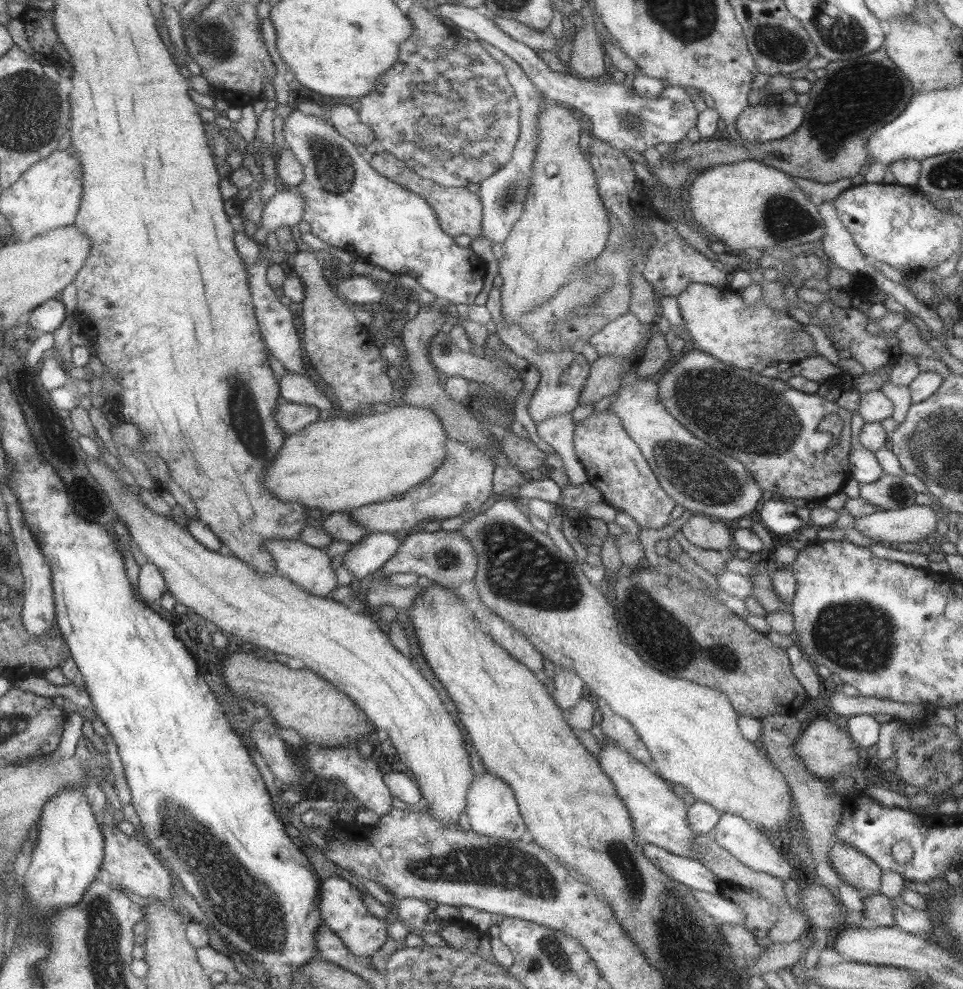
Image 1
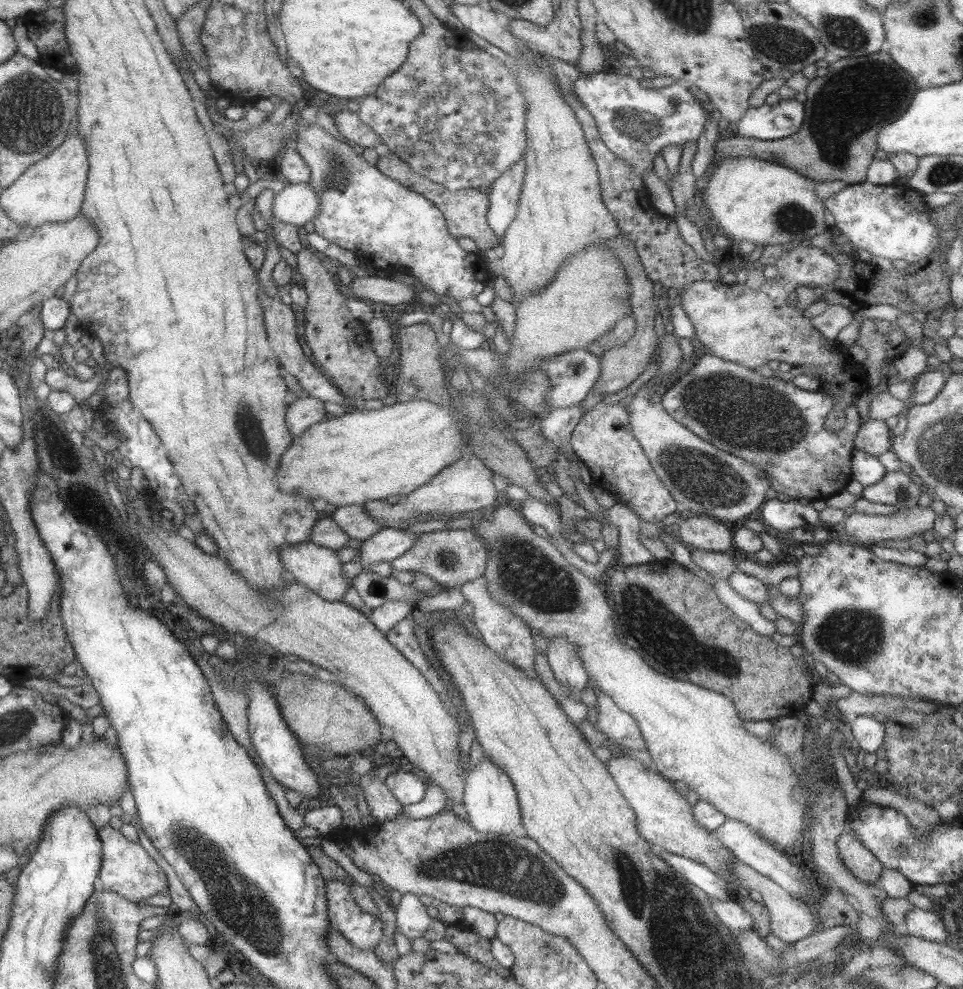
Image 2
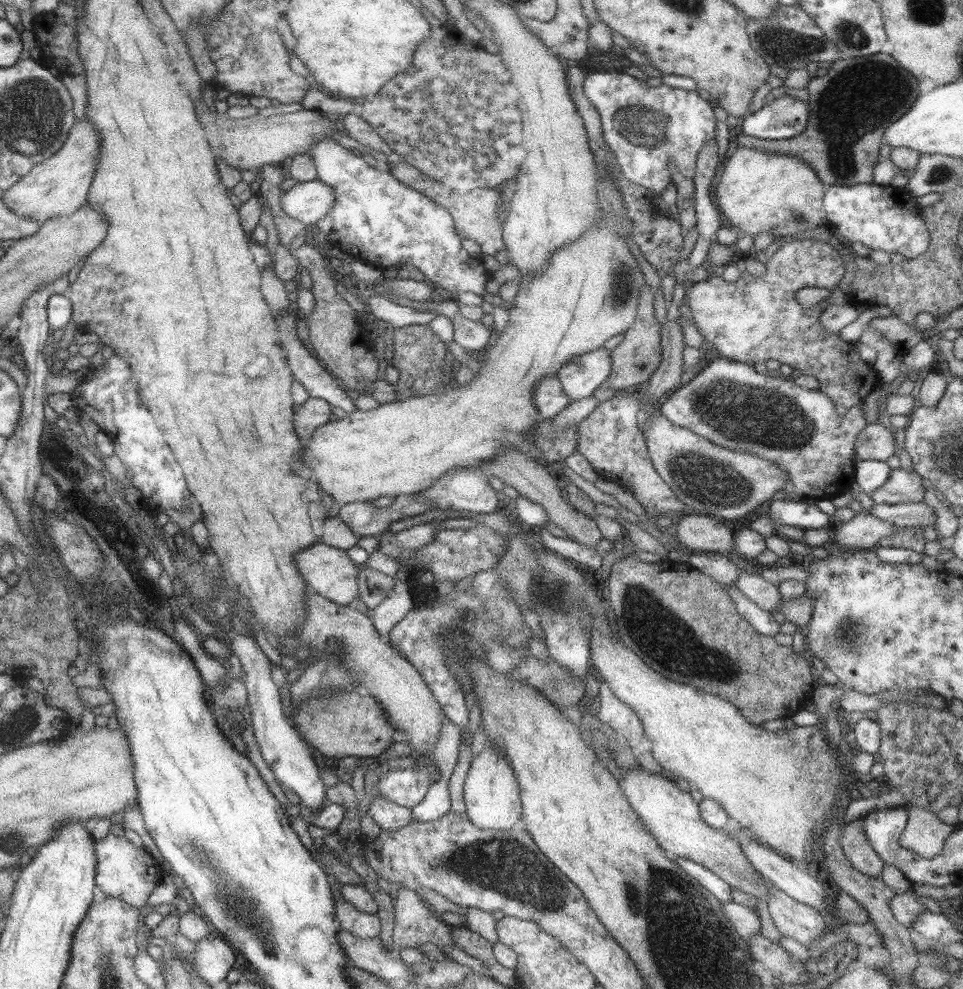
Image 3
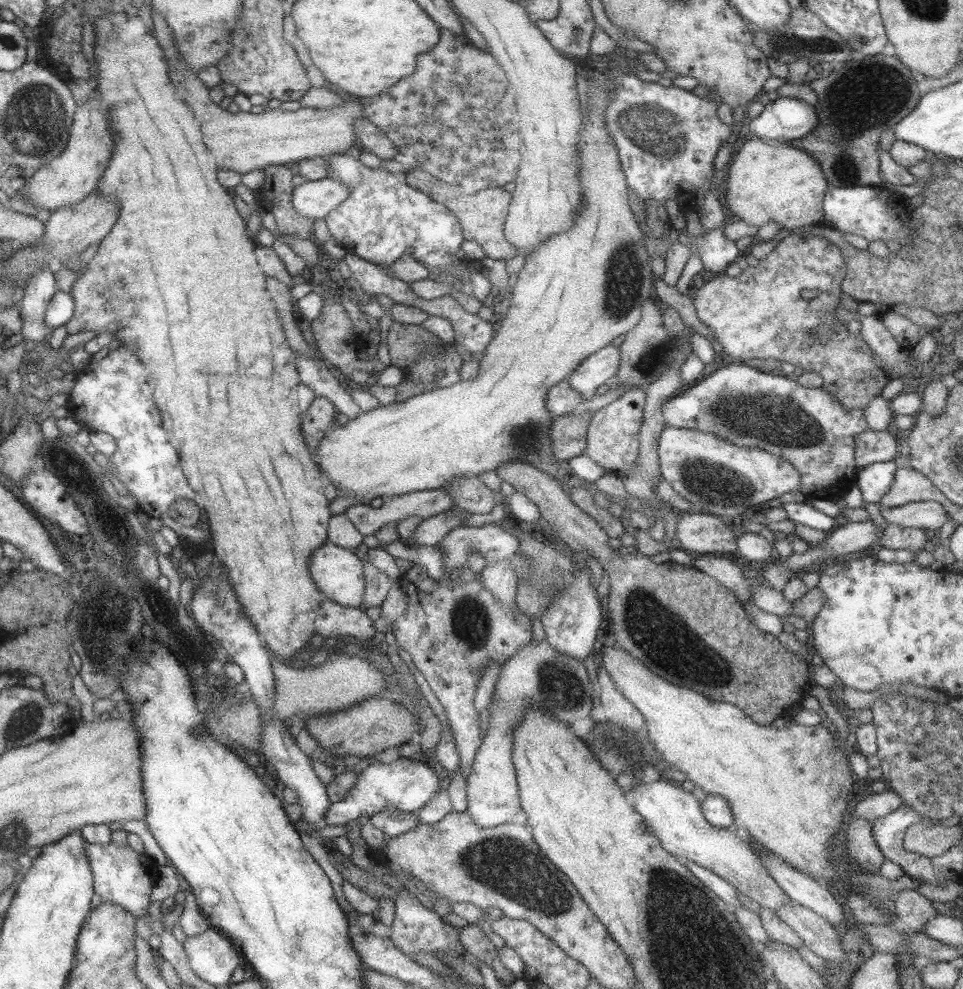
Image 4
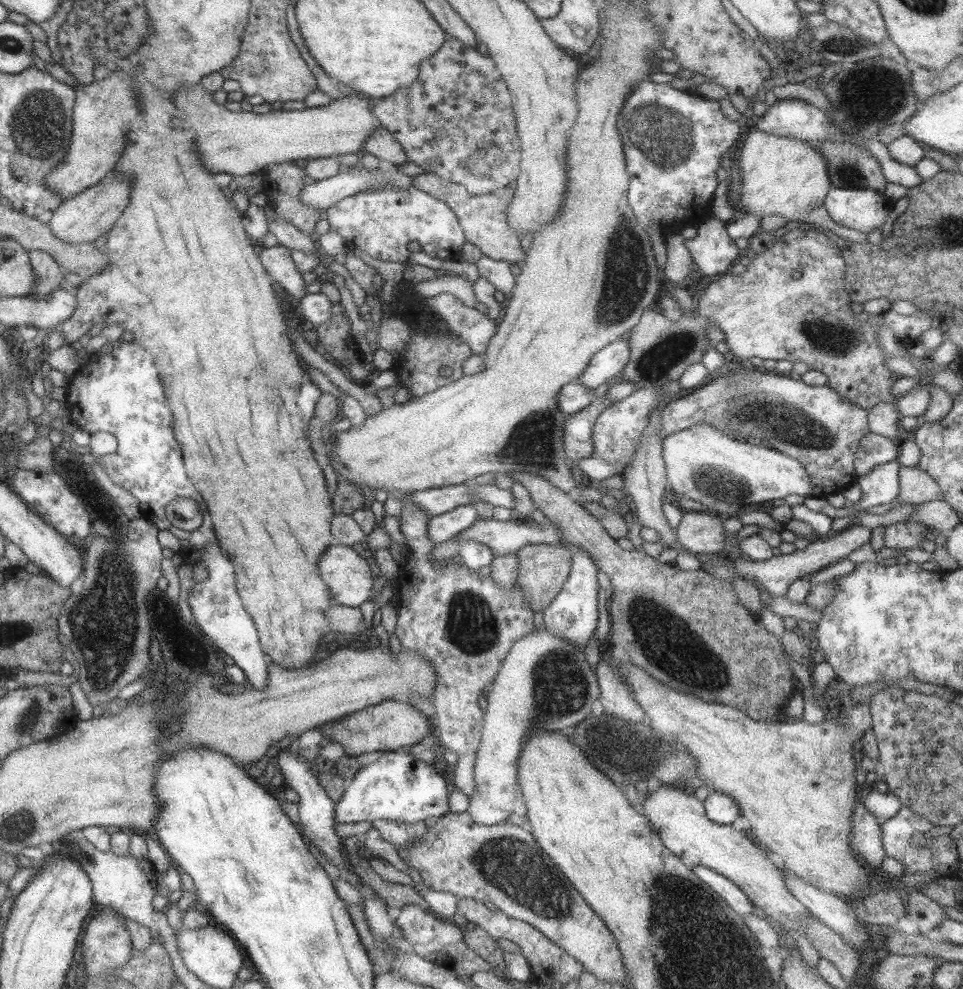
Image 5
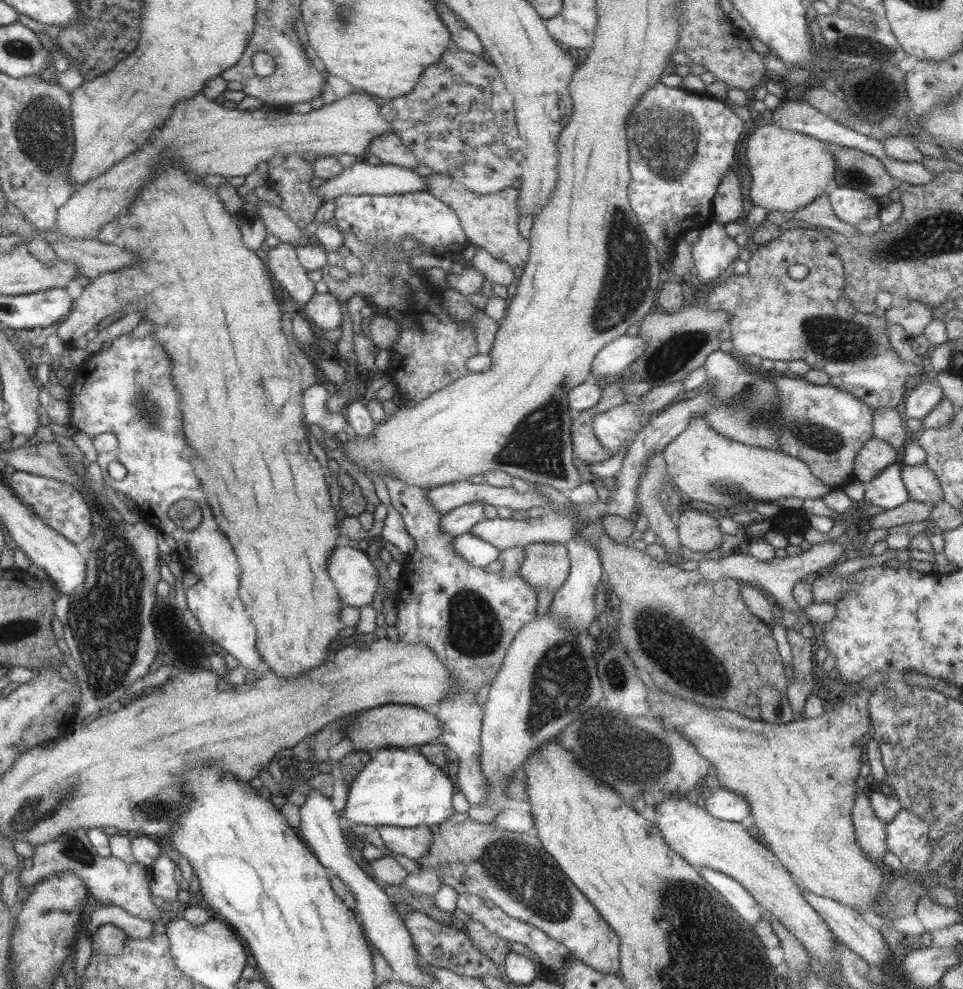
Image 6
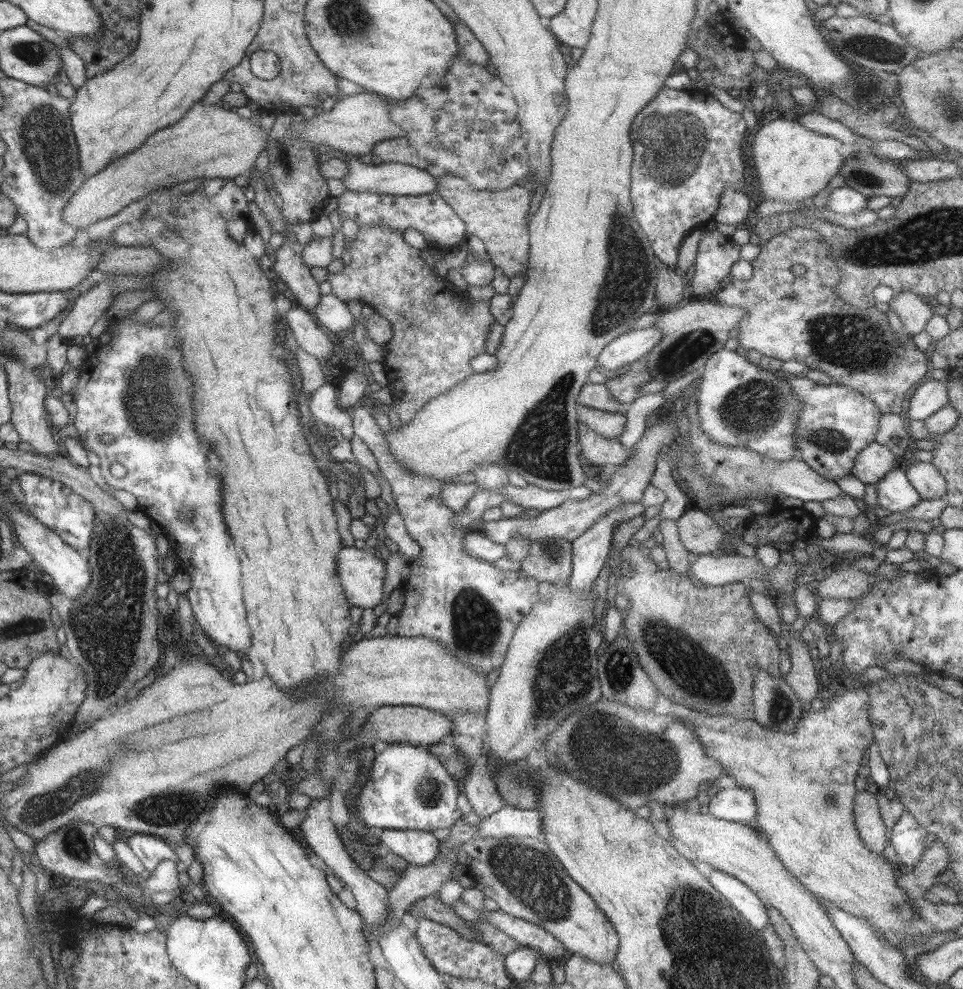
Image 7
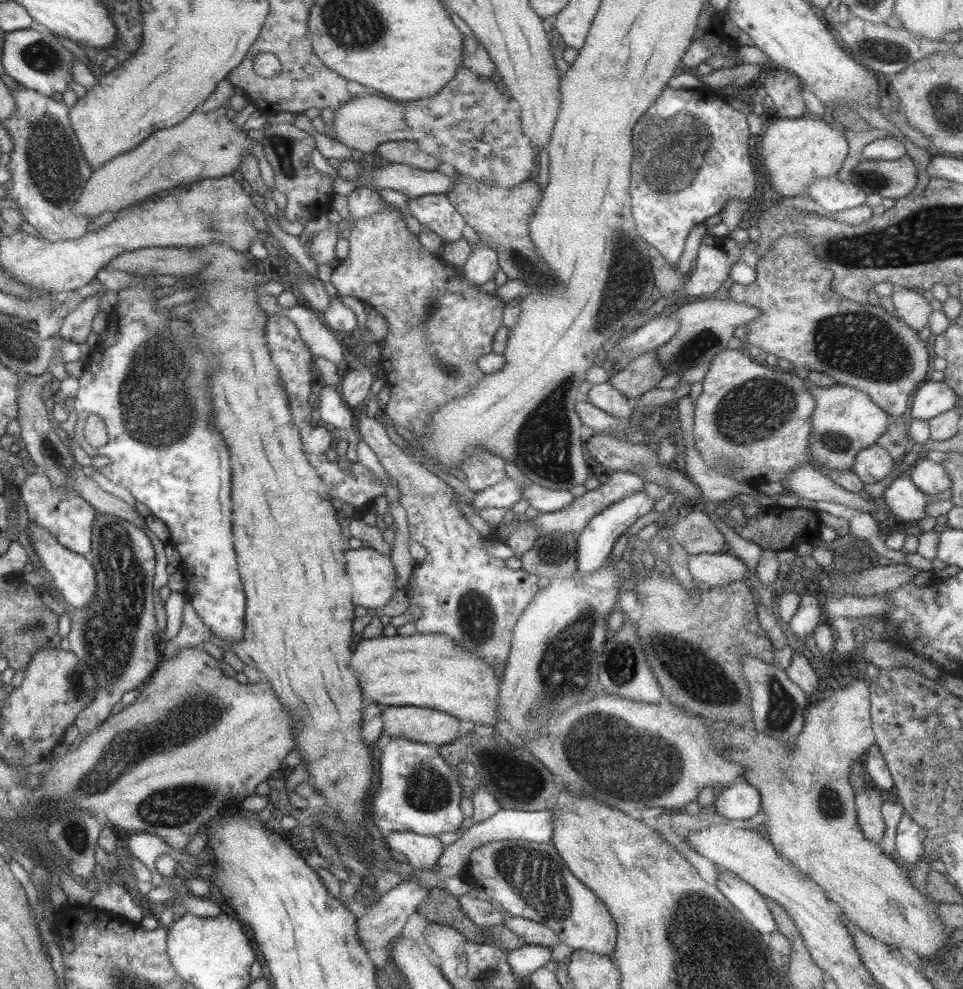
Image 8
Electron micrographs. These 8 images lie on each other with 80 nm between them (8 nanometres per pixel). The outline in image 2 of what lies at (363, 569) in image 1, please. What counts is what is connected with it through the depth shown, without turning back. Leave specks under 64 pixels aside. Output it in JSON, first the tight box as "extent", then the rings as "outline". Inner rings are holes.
{"extent":[356,527,421,570],"outline":[[[383,527],[371,538],[363,540],[363,544],[356,549],[359,553],[357,563],[363,565],[365,570],[377,563],[390,563],[397,556],[402,556],[419,536],[421,534],[407,534],[403,530]]]}

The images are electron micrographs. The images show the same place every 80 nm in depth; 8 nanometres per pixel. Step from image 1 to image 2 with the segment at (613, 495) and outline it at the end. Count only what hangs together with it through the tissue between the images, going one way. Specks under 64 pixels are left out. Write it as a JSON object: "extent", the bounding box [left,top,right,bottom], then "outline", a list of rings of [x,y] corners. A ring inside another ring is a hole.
{"extent":[571,402,681,527],"outline":[[[622,402],[609,405],[596,403],[583,413],[571,431],[571,448],[574,455],[587,467],[592,483],[607,492],[637,515],[641,520],[662,527],[665,516],[681,509],[657,478],[641,445],[631,434],[629,417]]]}

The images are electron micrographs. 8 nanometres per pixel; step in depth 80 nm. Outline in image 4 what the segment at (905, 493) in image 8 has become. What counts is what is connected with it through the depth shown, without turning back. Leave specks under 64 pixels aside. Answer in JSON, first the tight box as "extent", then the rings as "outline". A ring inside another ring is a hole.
{"extent":[856,460,896,505],"outline":[[[893,460],[873,462],[873,464],[857,468],[856,485],[861,492],[864,505],[876,501],[887,492],[896,468]]]}

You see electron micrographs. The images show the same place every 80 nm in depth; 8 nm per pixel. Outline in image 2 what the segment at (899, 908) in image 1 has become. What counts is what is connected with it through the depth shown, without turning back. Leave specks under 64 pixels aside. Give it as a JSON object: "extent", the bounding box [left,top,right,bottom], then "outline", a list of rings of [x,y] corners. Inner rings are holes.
{"extent":[903,907,945,942],"outline":[[[911,907],[904,914],[903,931],[907,935],[922,938],[923,940],[945,942],[945,922],[939,920],[933,912],[917,907]]]}

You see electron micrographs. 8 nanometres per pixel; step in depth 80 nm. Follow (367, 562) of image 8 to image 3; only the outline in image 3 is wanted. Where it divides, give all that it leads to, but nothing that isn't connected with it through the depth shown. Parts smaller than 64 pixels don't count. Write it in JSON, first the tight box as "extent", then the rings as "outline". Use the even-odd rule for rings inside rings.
{"extent":[293,542,359,605],"outline":[[[317,542],[296,553],[293,565],[295,565],[299,577],[311,590],[337,604],[358,605],[357,574],[359,574],[359,570],[356,568],[357,565],[348,559],[345,550],[327,547],[327,545]]]}

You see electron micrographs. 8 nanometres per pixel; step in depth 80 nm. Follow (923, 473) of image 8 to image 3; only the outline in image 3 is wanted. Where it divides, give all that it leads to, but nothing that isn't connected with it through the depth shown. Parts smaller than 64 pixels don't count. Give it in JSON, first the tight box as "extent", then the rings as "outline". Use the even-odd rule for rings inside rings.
{"extent":[868,468,925,504],"outline":[[[897,468],[889,471],[883,484],[875,487],[868,497],[876,504],[917,503],[923,500],[925,491],[921,476]]]}

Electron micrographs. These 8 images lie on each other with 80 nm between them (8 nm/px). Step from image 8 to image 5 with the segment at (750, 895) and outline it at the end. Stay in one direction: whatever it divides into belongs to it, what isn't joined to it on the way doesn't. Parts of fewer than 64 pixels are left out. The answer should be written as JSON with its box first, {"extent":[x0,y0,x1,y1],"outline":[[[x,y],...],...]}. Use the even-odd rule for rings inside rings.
{"extent":[690,866,753,914],"outline":[[[694,866],[690,868],[697,878],[700,878],[713,892],[716,892],[737,914],[753,914],[750,900],[724,876],[705,867]]]}

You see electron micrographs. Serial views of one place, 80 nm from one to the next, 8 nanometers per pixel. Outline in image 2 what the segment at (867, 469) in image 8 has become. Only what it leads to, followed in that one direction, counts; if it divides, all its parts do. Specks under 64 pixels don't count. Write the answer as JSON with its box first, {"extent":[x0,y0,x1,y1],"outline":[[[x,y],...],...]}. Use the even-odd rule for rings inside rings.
{"extent":[854,419,891,456],"outline":[[[868,419],[861,423],[854,436],[854,448],[864,453],[878,456],[886,450],[891,450],[891,430],[883,420]]]}

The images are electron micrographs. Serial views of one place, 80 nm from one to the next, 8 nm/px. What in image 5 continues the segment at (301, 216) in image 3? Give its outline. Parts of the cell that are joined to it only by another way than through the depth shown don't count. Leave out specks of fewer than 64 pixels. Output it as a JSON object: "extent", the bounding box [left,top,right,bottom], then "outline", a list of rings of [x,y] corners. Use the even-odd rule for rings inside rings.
{"extent":[299,163,412,211],"outline":[[[352,163],[345,172],[338,172],[328,179],[316,180],[312,184],[303,185],[299,193],[299,200],[307,208],[323,211],[337,204],[343,198],[359,192],[361,189],[379,188],[383,185],[394,187],[408,187],[412,177],[403,175],[399,171],[383,172],[367,171],[359,163]]]}

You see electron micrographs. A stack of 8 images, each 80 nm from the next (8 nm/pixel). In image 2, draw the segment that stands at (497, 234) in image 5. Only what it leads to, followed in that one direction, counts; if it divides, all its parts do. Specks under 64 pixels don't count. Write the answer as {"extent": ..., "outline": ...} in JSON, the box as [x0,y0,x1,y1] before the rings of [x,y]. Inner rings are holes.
{"extent":[374,153,501,254],"outline":[[[393,153],[387,154],[382,158],[377,158],[374,168],[377,168],[381,174],[388,176],[391,180],[396,180],[399,184],[405,185],[409,190],[417,192],[431,201],[442,213],[445,219],[447,232],[455,239],[467,237],[473,240],[478,249],[488,249],[491,254],[491,248],[501,244],[501,240],[493,234],[493,231],[486,225],[485,215],[488,207],[488,200],[484,189],[464,189],[457,191],[448,191],[443,185],[435,184],[428,178],[413,172],[411,168],[401,161]]]}

